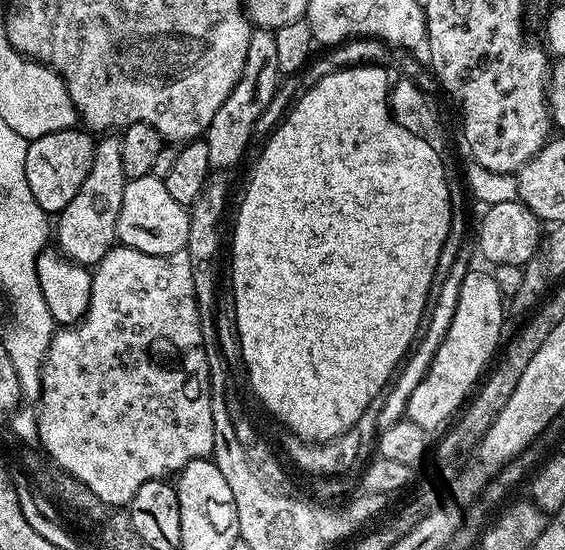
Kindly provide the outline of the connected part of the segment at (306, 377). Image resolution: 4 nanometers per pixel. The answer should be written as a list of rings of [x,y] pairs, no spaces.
[[[387,66],[344,67],[307,88],[308,92],[293,105],[292,112],[290,107],[279,120],[278,126],[269,134],[273,135],[269,137],[268,144],[261,149],[256,168],[248,179],[240,212],[236,215],[236,228],[232,231],[232,295],[236,298],[236,335],[240,338],[240,355],[248,370],[248,383],[270,414],[277,415],[291,434],[310,443],[325,443],[353,430],[370,401],[389,386],[388,382],[396,366],[403,361],[408,346],[417,342],[414,329],[418,329],[426,297],[432,294],[438,253],[442,253],[442,245],[451,233],[450,179],[444,172],[441,152],[427,138],[406,130],[392,118],[388,70]]]

